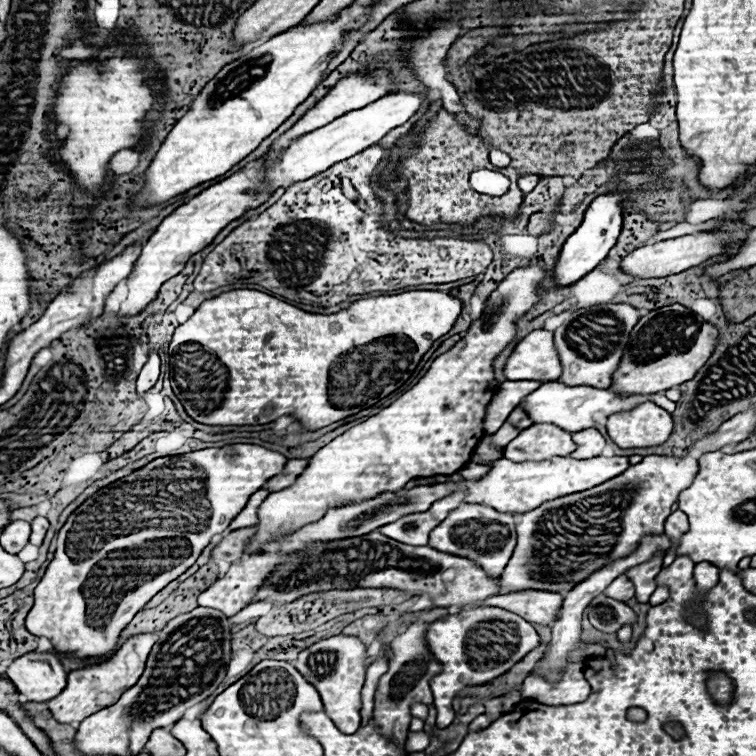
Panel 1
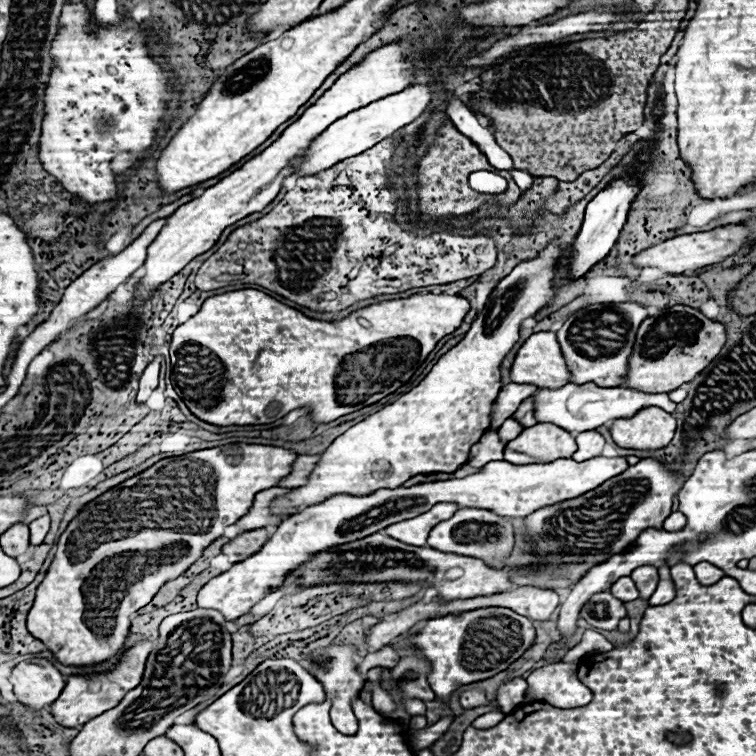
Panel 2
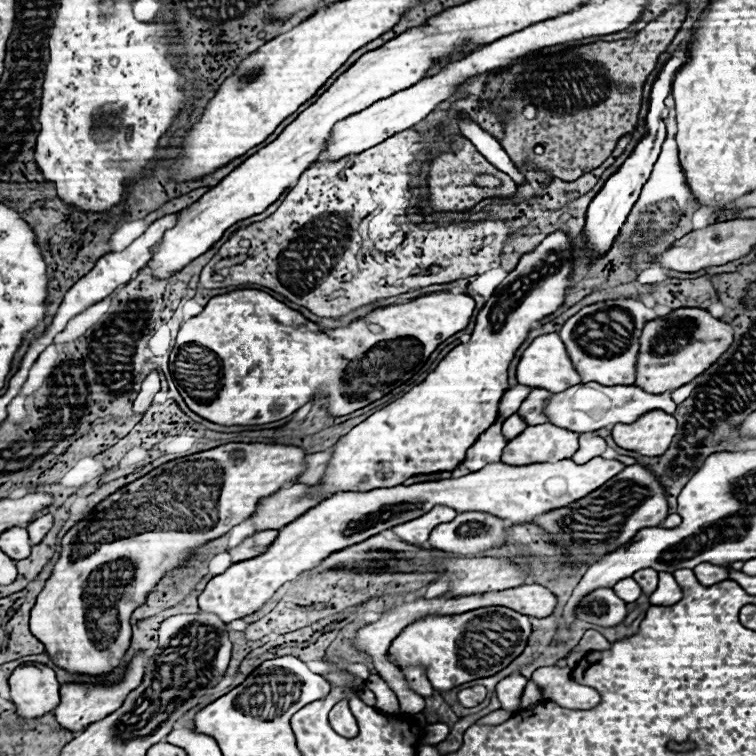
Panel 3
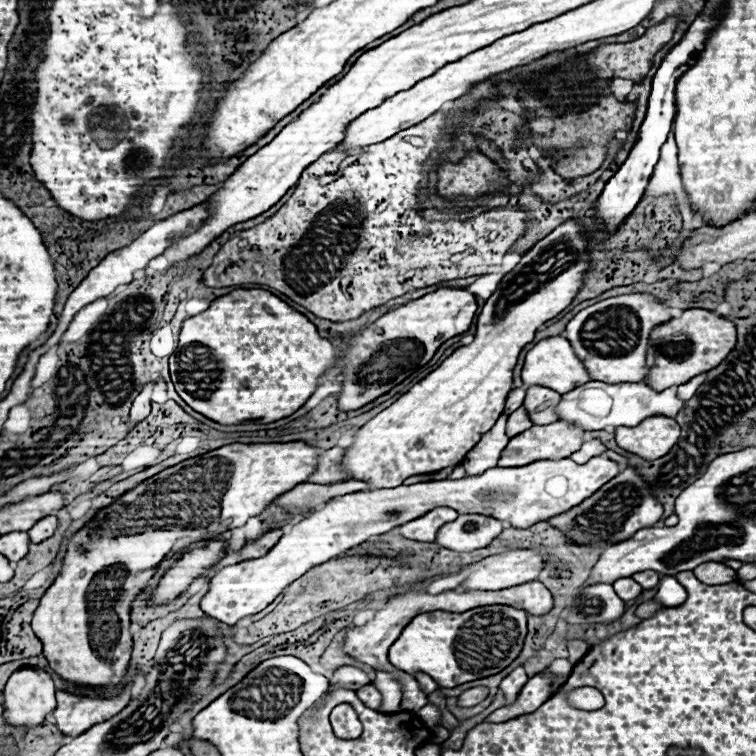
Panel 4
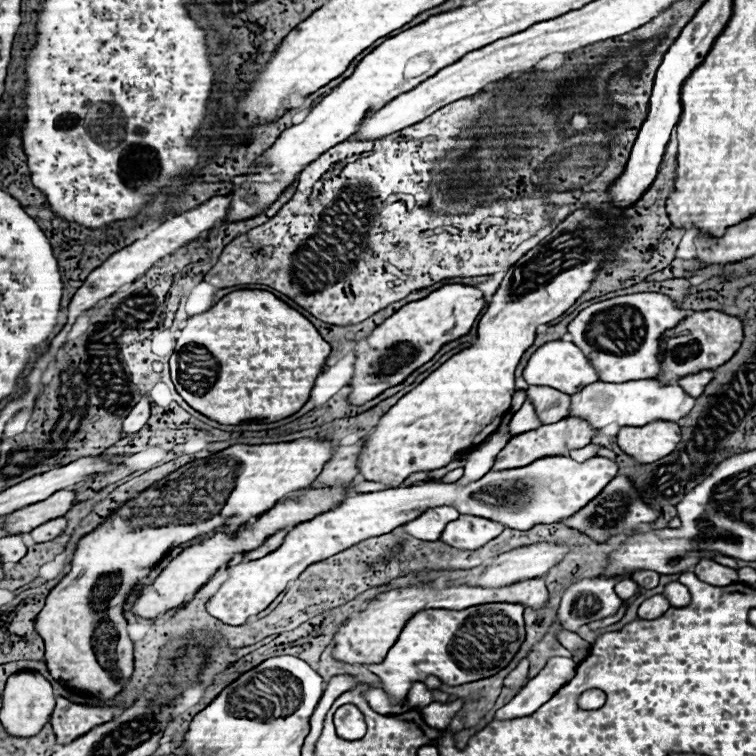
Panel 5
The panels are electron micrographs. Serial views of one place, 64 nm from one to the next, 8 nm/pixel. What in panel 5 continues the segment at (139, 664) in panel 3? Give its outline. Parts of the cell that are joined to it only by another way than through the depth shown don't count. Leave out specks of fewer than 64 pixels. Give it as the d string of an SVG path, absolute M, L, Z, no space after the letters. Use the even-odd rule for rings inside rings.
M58 698L54 714L50 718L52 730L56 734L56 744L68 744L84 736L88 730L110 722L114 710L116 708L110 706L80 706L72 704L66 698Z

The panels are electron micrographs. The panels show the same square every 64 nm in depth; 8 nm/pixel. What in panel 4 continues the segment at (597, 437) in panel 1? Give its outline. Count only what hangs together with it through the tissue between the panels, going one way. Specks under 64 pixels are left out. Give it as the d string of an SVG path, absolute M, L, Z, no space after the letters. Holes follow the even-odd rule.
M588 440L588 442L582 444L582 448L580 448L578 452L570 454L570 458L572 458L574 462L578 462L578 464L584 464L584 462L588 462L590 458L600 456L604 450L606 450L606 446L604 446L600 440Z

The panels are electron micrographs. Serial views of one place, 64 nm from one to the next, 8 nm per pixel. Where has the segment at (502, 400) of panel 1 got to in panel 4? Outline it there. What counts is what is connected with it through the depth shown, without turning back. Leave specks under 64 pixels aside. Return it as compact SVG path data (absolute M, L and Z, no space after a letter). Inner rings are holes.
M514 388L510 394L508 394L508 400L506 400L506 408L504 408L504 414L512 414L514 410L518 410L524 402L524 394L526 390L524 388Z

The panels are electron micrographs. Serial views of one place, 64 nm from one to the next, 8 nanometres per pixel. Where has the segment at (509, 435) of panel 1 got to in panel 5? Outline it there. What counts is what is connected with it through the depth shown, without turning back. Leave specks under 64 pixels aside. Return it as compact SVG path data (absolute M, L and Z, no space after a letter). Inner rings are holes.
M526 400L526 402L522 404L522 408L512 416L512 422L510 422L512 436L522 434L524 430L536 430L536 426L542 426L542 422L538 420L538 414L536 414L532 402Z

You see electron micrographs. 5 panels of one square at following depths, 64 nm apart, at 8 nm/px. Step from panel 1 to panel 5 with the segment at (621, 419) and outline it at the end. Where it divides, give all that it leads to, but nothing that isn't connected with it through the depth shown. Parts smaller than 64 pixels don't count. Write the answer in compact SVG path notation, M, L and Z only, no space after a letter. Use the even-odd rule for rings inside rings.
M650 422L646 426L624 426L618 446L640 464L652 464L674 452L680 442L680 426L674 422Z

